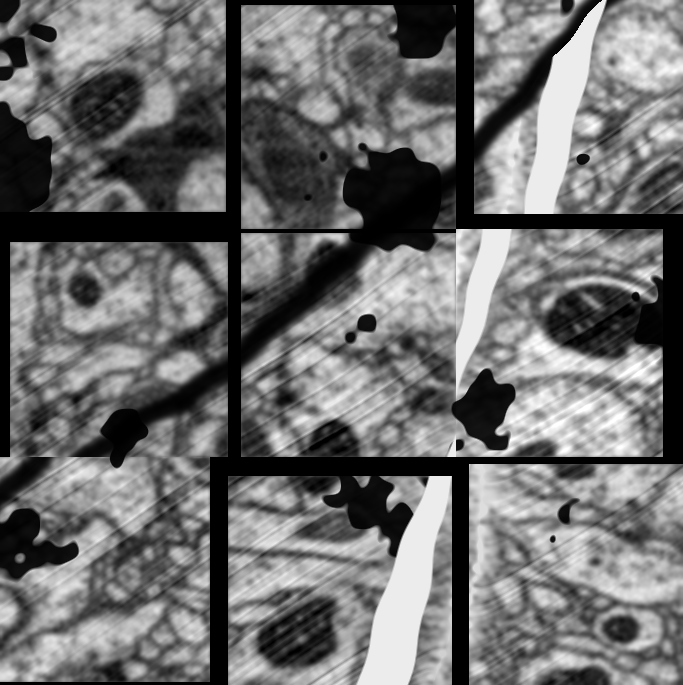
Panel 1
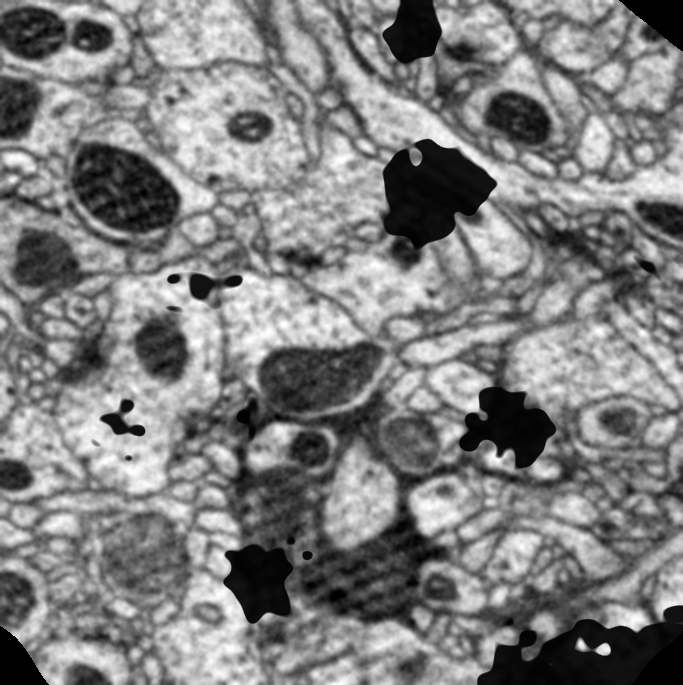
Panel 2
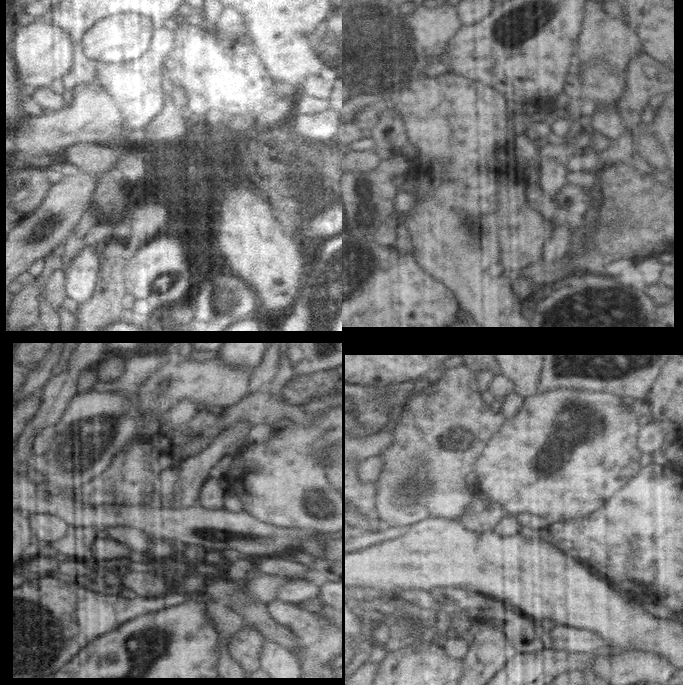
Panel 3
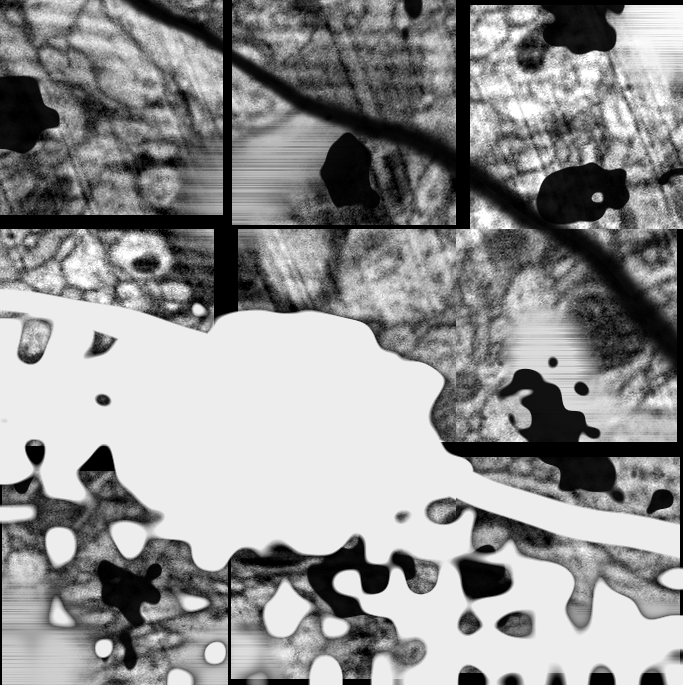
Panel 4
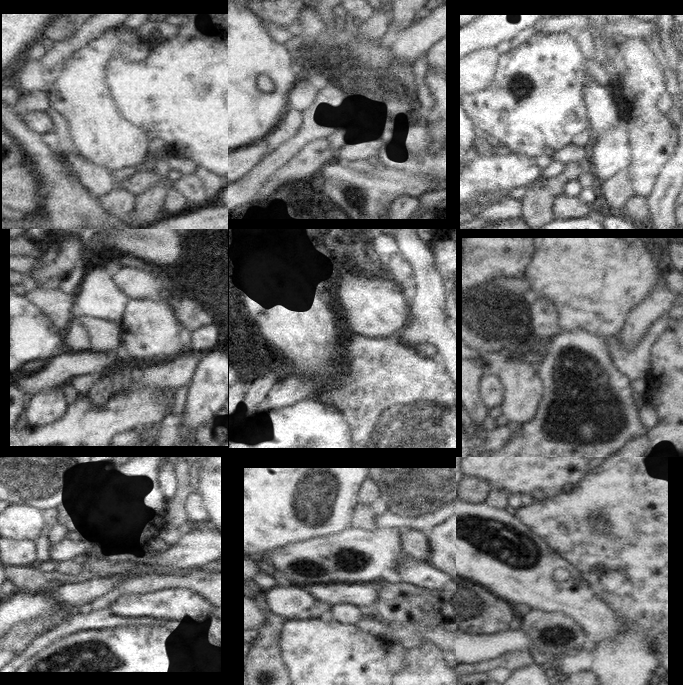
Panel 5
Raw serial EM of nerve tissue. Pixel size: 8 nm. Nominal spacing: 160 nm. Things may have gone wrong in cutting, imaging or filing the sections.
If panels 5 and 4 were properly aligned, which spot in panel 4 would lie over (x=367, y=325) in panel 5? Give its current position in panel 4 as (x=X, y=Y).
(x=388, y=296)

